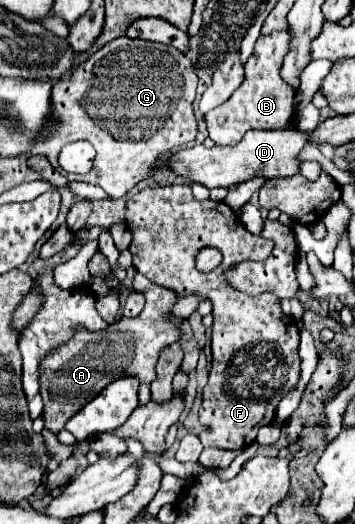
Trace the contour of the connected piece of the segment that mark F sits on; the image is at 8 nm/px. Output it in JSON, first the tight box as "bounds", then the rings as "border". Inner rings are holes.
{"bounds":[125,184,299,450],"border":[[[171,184],[171,186],[153,186],[145,188],[139,194],[127,200],[125,208],[125,222],[133,234],[133,242],[129,252],[133,254],[133,266],[137,272],[145,274],[153,284],[171,288],[177,292],[179,298],[197,294],[205,296],[213,302],[213,334],[211,334],[211,370],[209,382],[203,390],[203,404],[199,410],[199,424],[201,424],[201,442],[203,446],[217,446],[225,450],[239,450],[255,442],[257,430],[265,424],[271,424],[275,418],[275,408],[279,398],[289,392],[289,388],[299,380],[299,330],[291,316],[283,314],[281,302],[275,294],[259,294],[249,296],[235,290],[225,280],[225,270],[233,268],[237,262],[243,260],[261,260],[268,258],[273,250],[273,242],[261,236],[253,236],[245,230],[239,222],[237,214],[225,202],[211,202],[203,200],[197,202],[191,194],[189,184]],[[203,246],[213,246],[223,254],[223,262],[213,272],[199,272],[195,268],[195,256]]]}

